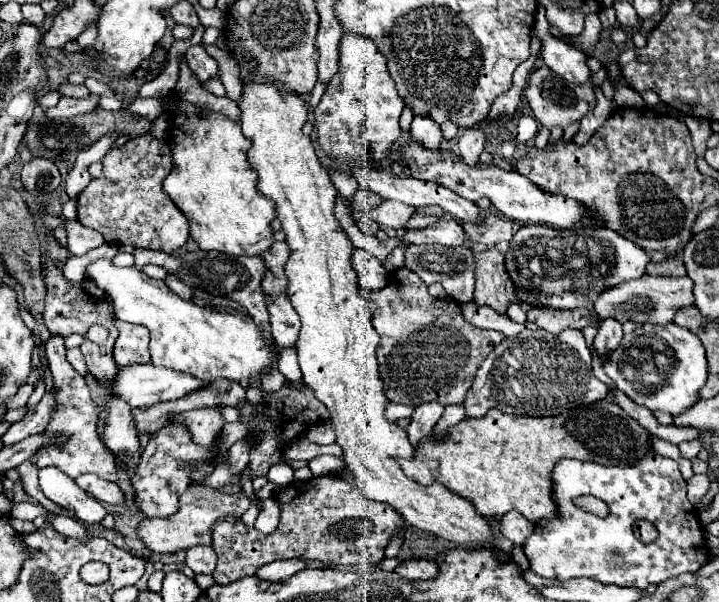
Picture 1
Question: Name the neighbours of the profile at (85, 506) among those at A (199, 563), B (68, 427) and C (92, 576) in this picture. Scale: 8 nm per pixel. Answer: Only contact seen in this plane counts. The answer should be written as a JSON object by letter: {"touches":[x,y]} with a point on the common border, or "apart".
{"A":"apart","B":{"touches":[58,469]},"C":"apart"}

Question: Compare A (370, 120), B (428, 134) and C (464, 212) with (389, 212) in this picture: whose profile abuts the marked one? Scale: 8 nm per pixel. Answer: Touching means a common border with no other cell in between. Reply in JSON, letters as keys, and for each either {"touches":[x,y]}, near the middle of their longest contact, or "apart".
{"A":"apart","B":"apart","C":{"touches":[400,201]}}

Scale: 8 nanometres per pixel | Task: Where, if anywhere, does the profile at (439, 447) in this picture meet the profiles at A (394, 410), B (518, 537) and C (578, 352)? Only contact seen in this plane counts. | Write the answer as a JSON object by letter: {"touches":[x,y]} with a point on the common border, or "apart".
{"A":"apart","B":{"touches":[520,513]},"C":{"touches":[512,413]}}

